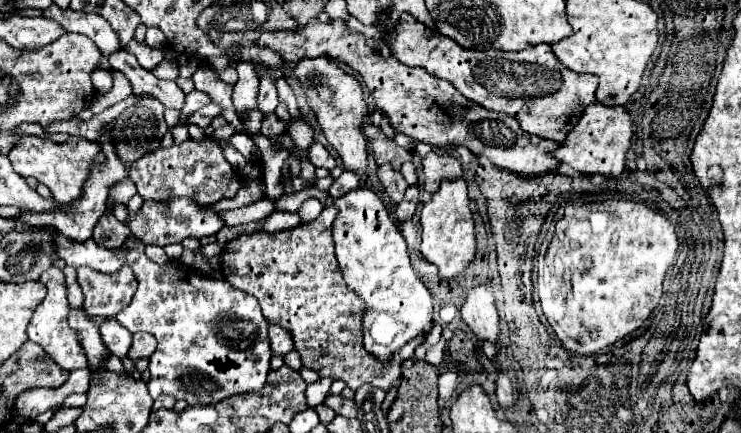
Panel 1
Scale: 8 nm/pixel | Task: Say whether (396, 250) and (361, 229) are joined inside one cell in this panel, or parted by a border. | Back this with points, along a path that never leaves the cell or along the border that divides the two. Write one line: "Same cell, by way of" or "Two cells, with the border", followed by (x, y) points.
Same cell, by way of (384, 254)

